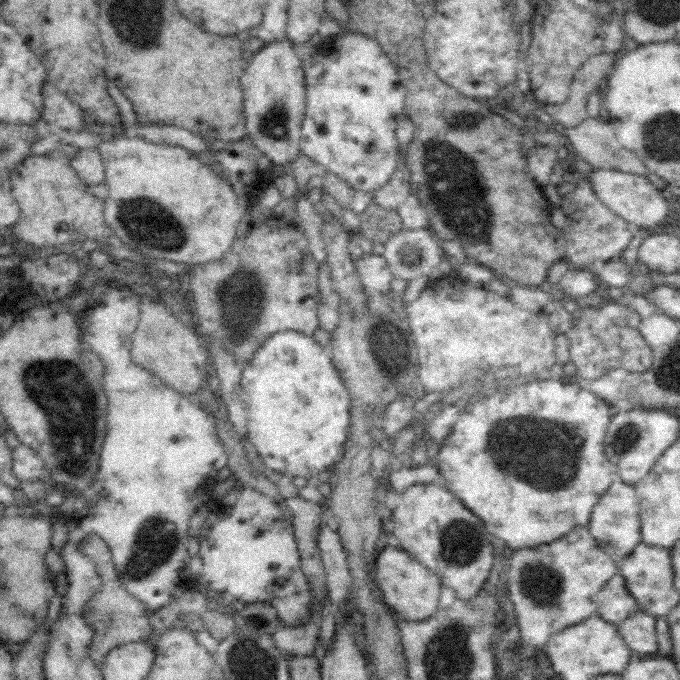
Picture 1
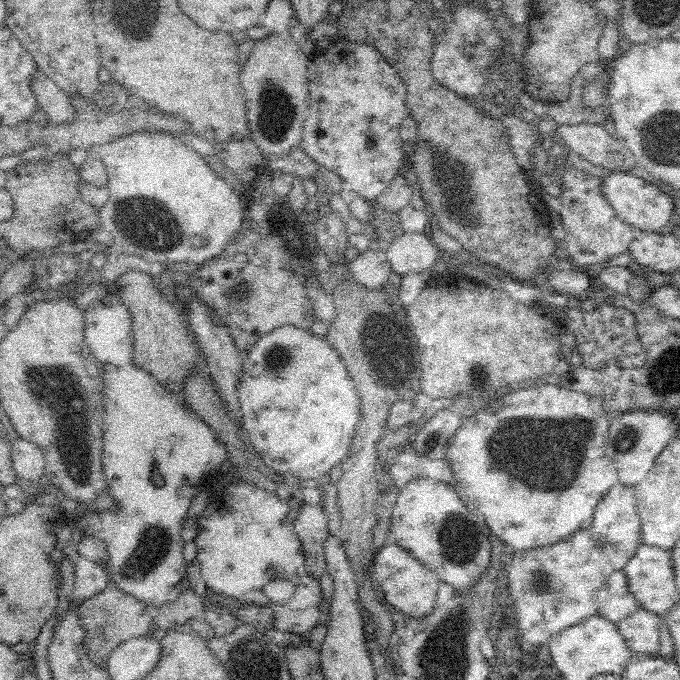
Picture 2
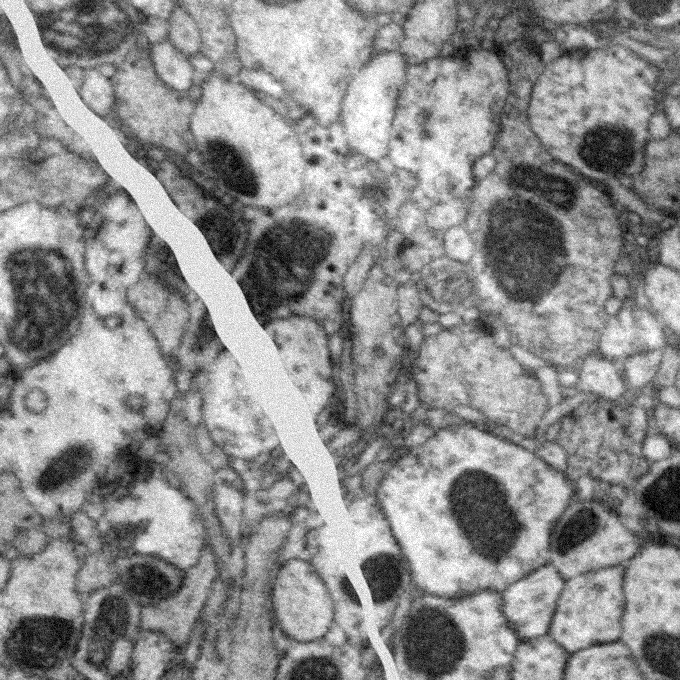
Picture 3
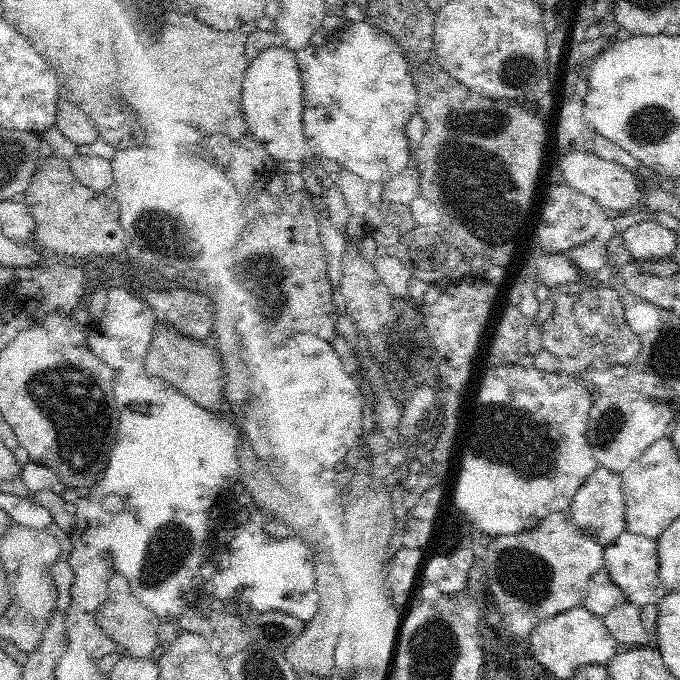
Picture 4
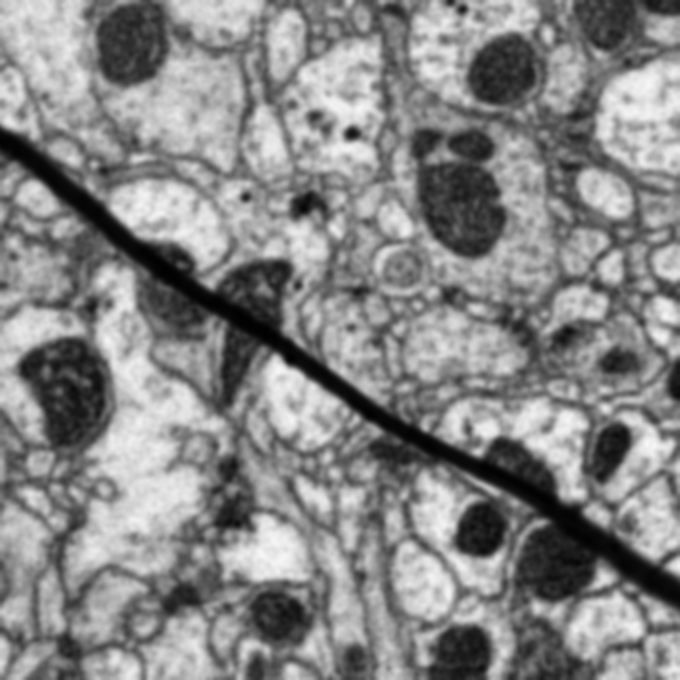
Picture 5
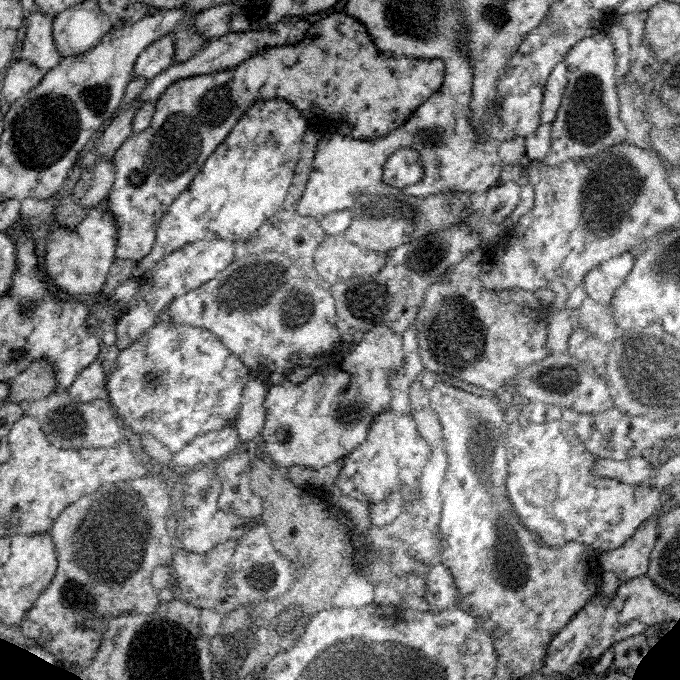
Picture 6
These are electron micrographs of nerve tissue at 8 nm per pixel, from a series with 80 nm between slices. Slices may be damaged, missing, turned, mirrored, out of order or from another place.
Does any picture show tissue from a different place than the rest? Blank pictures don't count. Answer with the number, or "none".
6

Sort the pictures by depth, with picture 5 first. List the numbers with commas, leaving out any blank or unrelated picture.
5, 3, 4, 1, 2

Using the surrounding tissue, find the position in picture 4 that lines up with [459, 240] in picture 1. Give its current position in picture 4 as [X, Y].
[478, 239]

